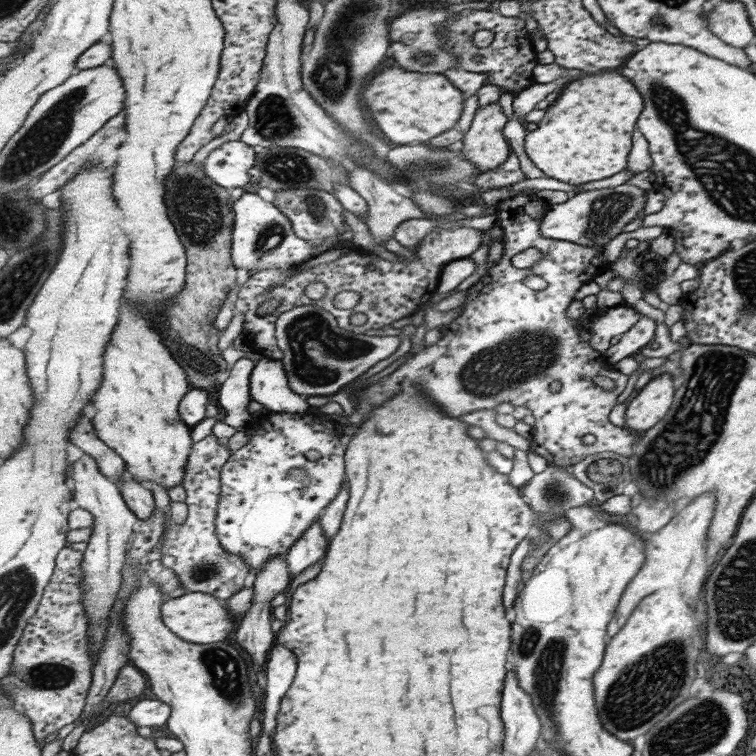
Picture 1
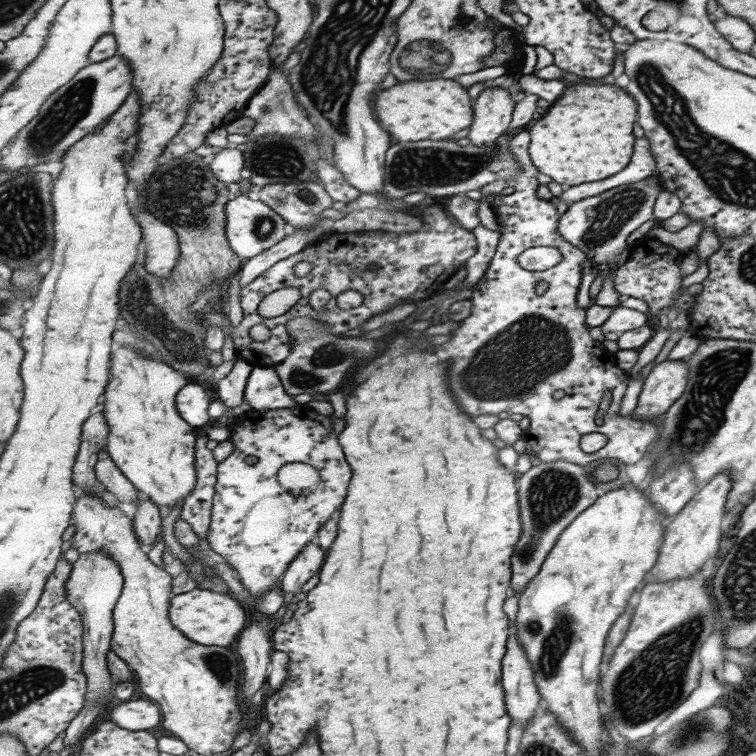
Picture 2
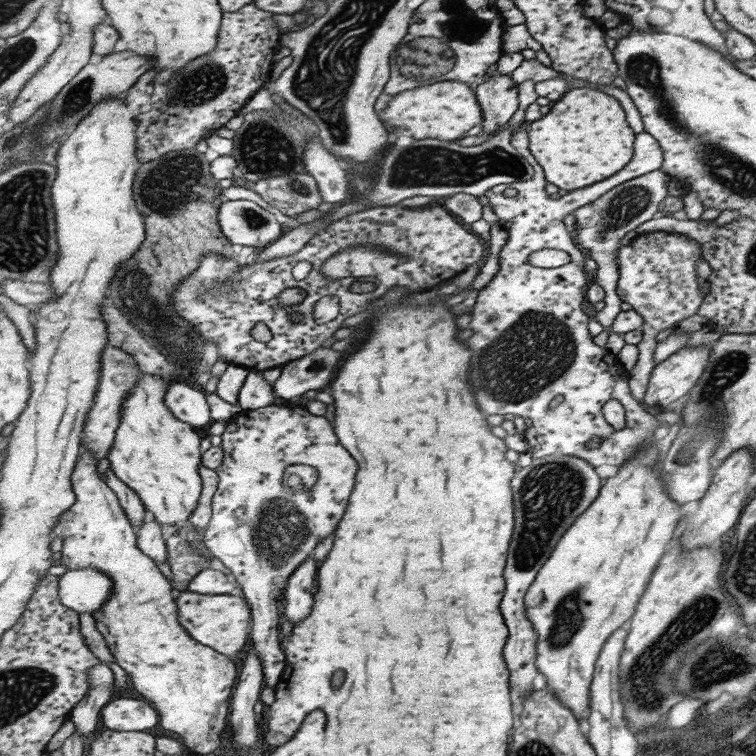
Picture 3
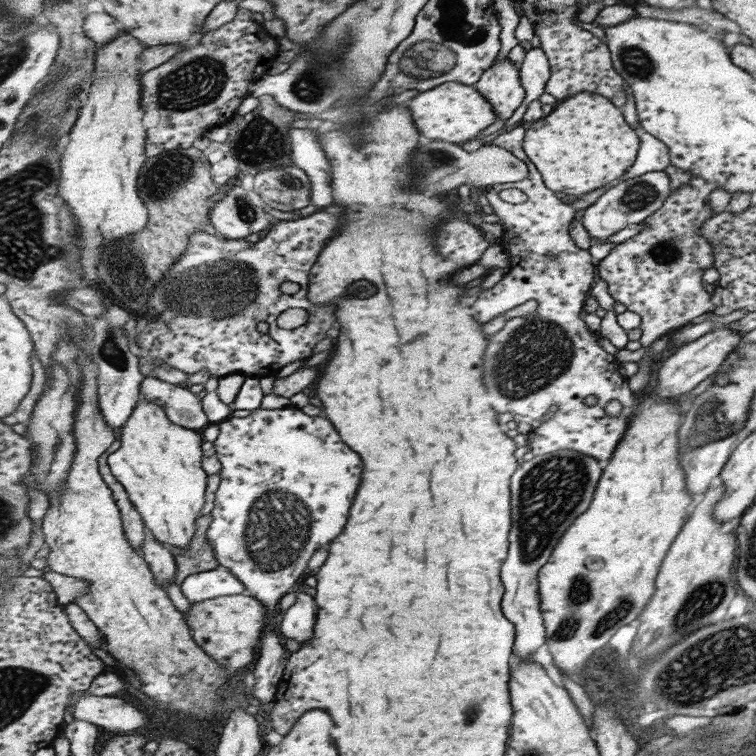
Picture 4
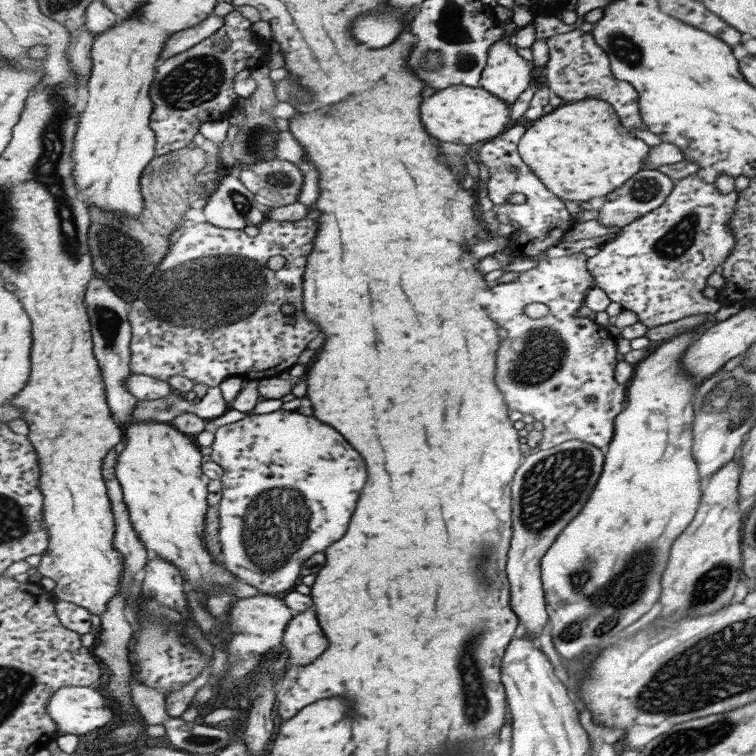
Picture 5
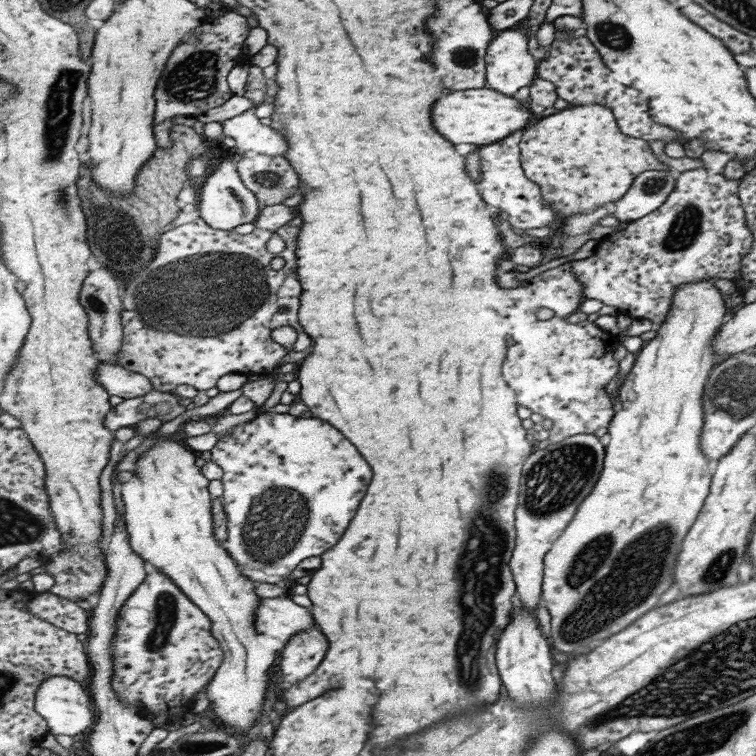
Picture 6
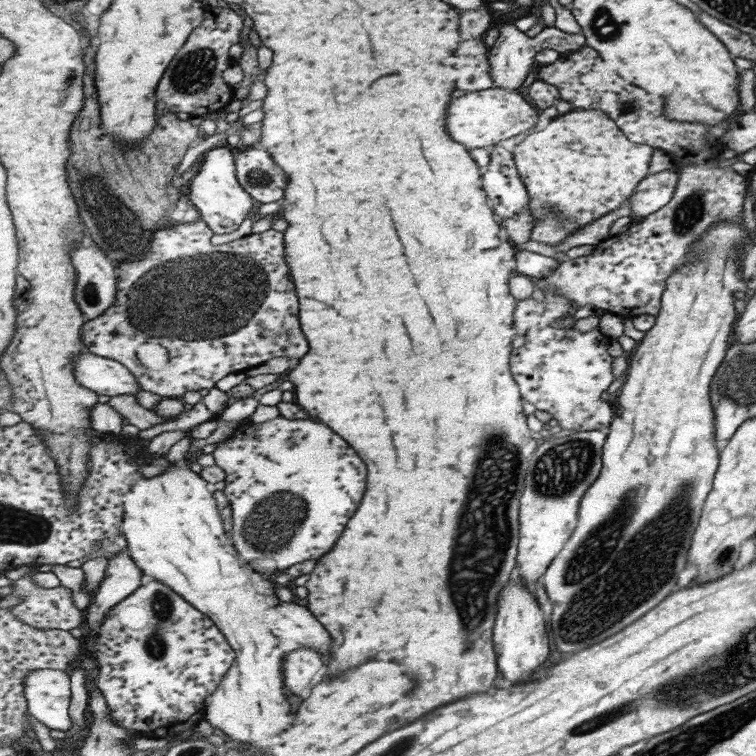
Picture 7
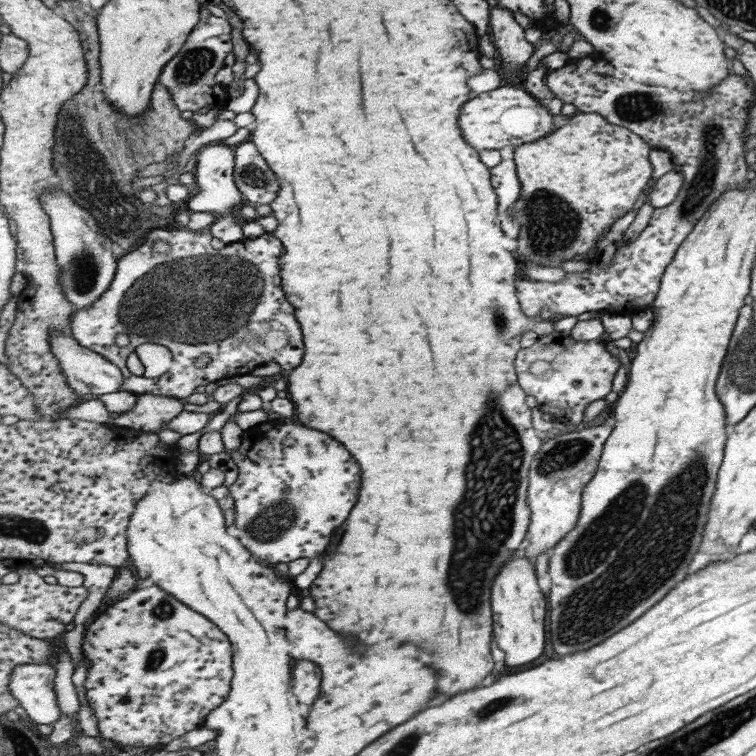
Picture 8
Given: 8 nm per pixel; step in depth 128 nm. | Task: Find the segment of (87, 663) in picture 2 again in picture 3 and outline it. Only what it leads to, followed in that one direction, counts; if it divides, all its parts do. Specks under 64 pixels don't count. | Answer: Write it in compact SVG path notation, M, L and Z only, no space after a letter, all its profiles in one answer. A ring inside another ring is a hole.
M95 568L67 570L60 578L61 602L79 614L99 613L115 589L112 577ZM108 663L93 666L90 692L77 703L70 720L75 724L75 731L83 737L97 730L101 712L113 700L115 694L115 676Z

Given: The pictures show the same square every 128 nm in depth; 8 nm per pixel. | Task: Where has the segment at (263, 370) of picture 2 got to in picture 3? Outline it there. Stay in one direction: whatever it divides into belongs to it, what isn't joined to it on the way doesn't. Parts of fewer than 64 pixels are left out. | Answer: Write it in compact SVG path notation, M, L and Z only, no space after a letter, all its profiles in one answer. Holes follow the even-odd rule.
M251 370L248 380L239 393L238 403L244 410L257 410L273 405L275 398L277 394L275 394L274 383L269 384L262 371Z

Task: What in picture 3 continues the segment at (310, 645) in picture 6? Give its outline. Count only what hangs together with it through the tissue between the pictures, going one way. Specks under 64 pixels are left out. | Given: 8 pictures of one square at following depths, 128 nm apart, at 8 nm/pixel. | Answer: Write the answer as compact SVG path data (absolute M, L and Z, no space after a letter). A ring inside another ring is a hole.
M314 553L299 570L292 575L288 581L283 598L286 600L286 607L282 610L283 617L287 618L294 625L307 619L311 606L313 606L313 592L311 588L315 586L315 578L319 571Z

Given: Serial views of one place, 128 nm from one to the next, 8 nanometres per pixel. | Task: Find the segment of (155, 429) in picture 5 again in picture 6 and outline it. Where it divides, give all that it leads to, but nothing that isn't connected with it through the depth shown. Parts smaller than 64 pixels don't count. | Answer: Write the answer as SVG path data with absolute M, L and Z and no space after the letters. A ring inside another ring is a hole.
M160 437L153 447L139 455L132 470L135 476L122 483L121 495L124 501L129 542L132 543L132 548L137 554L147 563L153 564L155 569L171 577L212 620L213 638L218 640L221 648L225 650L225 666L221 666L217 678L212 679L207 690L212 702L211 710L217 724L221 726L227 724L247 732L249 728L255 726L261 716L267 688L272 688L273 682L279 680L278 674L271 672L279 652L265 648L257 634L256 611L259 610L263 599L257 594L259 583L244 576L236 560L228 554L226 548L221 548L217 540L210 480L201 472L201 467L197 466L198 456L198 453L189 449L187 445L166 437Z

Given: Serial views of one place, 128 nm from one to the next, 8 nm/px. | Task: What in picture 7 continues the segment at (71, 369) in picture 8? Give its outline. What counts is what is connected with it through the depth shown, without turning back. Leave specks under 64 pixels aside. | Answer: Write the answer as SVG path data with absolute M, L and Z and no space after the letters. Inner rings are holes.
M89 352L76 360L76 377L81 385L109 397L136 396L142 391L132 369L119 361Z

